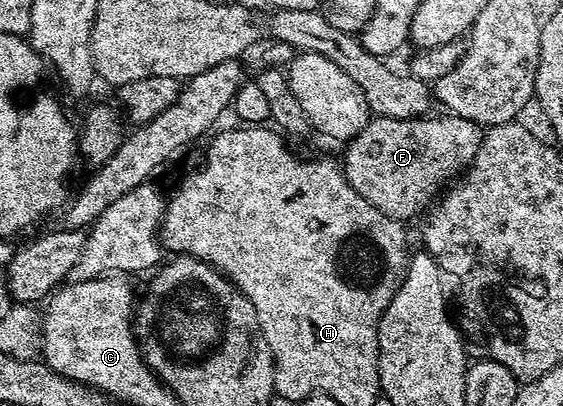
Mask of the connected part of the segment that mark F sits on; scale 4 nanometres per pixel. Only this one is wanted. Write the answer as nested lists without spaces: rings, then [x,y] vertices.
[[[441,113],[438,119],[429,118],[373,117],[354,139],[348,140],[346,147],[349,148],[345,151],[345,159],[343,158],[347,181],[353,186],[355,193],[359,193],[359,197],[367,197],[367,201],[371,201],[371,205],[375,205],[379,213],[387,213],[387,217],[410,221],[421,210],[424,212],[442,194],[446,184],[456,180],[472,165],[474,157],[479,153],[479,145],[485,136],[480,123],[448,113]]]

